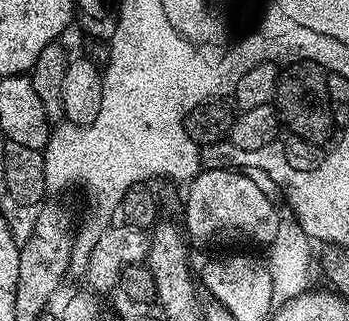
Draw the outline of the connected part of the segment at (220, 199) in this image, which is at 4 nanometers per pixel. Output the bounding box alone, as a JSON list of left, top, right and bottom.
[184,169,283,247]

